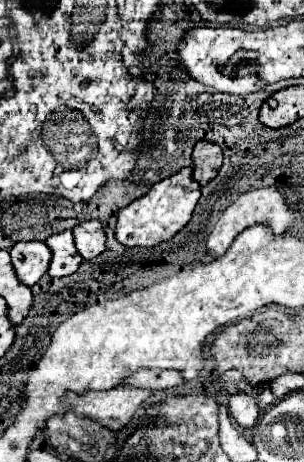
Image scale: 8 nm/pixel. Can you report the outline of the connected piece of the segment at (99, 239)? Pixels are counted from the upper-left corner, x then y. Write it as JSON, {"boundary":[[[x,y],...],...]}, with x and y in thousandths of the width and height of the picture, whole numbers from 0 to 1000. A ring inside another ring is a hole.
{"boundary":[[[316,476],[270,481],[270,485],[243,489],[237,502],[243,502],[250,541],[276,563],[303,563],[309,554],[322,554],[342,541],[349,506],[342,506],[342,494],[329,481],[316,481]]]}

